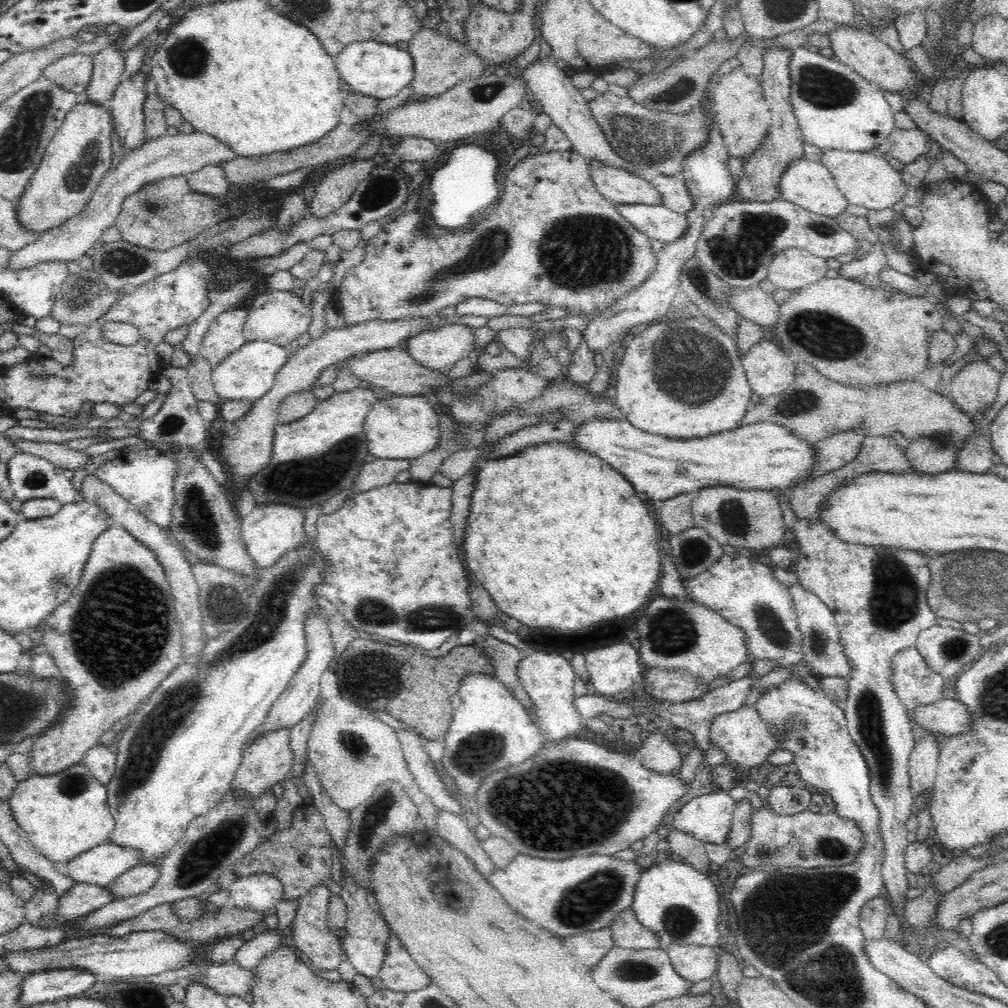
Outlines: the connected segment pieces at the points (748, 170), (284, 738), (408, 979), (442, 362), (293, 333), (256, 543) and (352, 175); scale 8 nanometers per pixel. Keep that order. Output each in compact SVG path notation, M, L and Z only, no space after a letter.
M770 48L763 52L764 68L760 78L761 87L765 94L765 101L772 113L772 126L768 134L764 136L760 148L751 154L745 161L744 175L736 180L735 192L739 200L754 200L756 202L770 202L770 200L782 200L782 193L778 188L780 178L786 168L804 156L804 142L801 138L799 122L795 117L791 103L791 78L789 77L789 60L791 52L783 48Z
M290 728L272 730L271 733L260 734L245 748L243 757L231 782L231 789L235 792L245 792L247 798L255 800L268 789L278 789L281 782L291 772L293 752L290 746Z
M391 929L386 958L378 977L382 979L383 987L393 992L415 992L430 984L430 978L418 968Z
M445 324L408 338L406 350L423 368L446 372L475 350L473 329L464 324Z
M270 291L262 293L246 308L248 311L245 324L247 341L270 341L287 349L292 349L294 341L307 335L308 326L312 322L312 310L304 305L302 298L292 291Z
M260 504L241 520L241 534L247 553L260 569L270 568L287 552L300 546L305 540L304 508L286 504Z
M358 159L330 172L315 186L310 214L320 218L338 210L350 200L360 182L377 168L372 159Z

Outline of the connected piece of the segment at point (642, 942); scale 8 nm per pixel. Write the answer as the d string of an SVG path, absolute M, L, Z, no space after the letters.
M631 907L620 912L609 928L612 931L615 946L620 948L644 950L658 949L660 946L658 935L638 921Z

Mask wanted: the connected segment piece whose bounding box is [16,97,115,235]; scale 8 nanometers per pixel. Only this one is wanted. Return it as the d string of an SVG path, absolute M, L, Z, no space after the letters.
M82 97L66 114L64 124L46 147L36 174L16 201L18 220L26 230L41 235L80 214L94 189L106 174L110 174L115 128L112 115L106 110L106 106L94 104Z

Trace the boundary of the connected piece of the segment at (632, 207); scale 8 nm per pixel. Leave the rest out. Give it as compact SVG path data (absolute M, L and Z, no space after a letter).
M618 204L614 207L628 222L632 223L640 232L647 234L654 241L664 244L676 242L684 236L688 228L686 213L674 212L671 208L660 205L648 204Z

